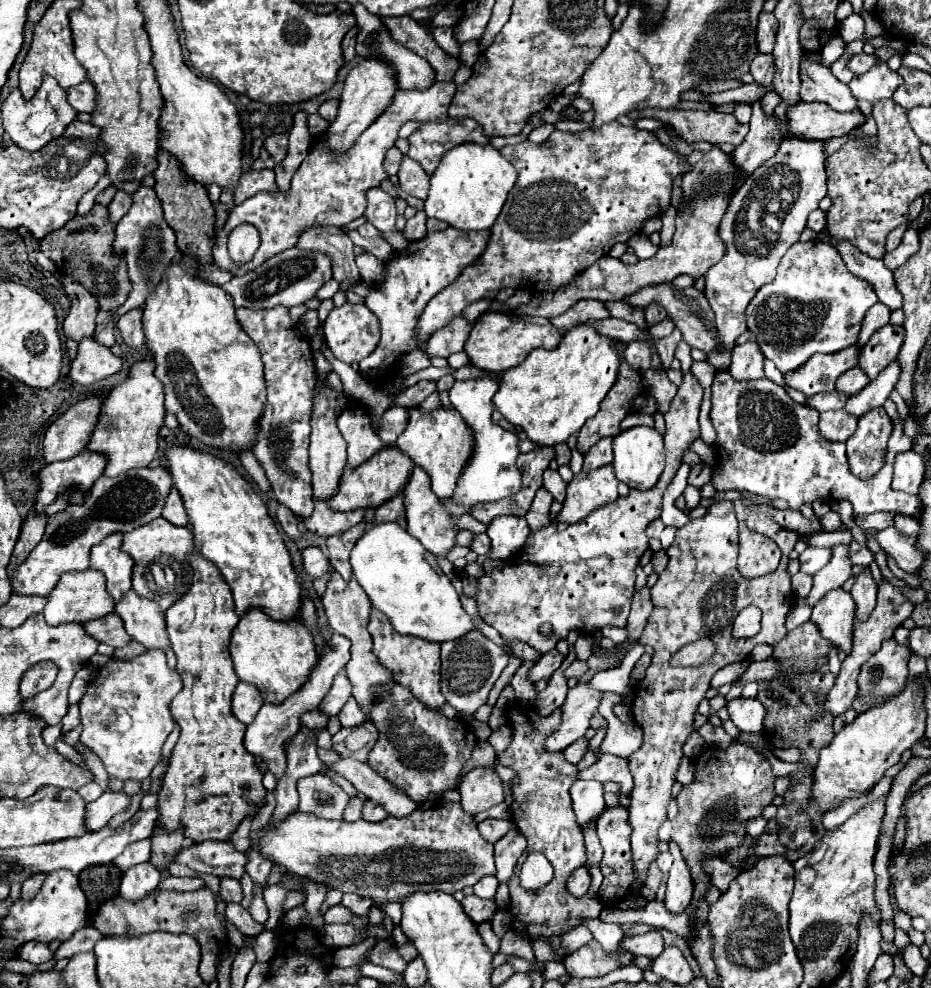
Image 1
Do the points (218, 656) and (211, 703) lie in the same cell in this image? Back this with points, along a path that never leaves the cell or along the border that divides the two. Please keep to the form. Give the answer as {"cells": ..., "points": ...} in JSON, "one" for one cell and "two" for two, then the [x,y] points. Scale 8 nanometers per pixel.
{"cells":"one","points":[[225,677],[217,695],[219,704],[213,706]]}

